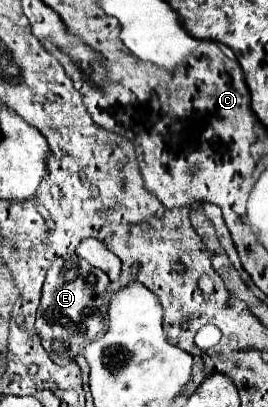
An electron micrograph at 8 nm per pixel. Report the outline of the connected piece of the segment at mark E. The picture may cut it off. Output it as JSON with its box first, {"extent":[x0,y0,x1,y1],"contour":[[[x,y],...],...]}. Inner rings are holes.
{"extent":[35,255,109,365],"contour":[[[77,255],[59,257],[49,267],[47,279],[43,283],[43,297],[37,309],[35,327],[53,363],[67,365],[75,361],[75,357],[83,351],[83,347],[89,341],[93,341],[93,337],[105,331],[101,307],[103,307],[103,297],[107,293],[107,285],[109,277]]]}

